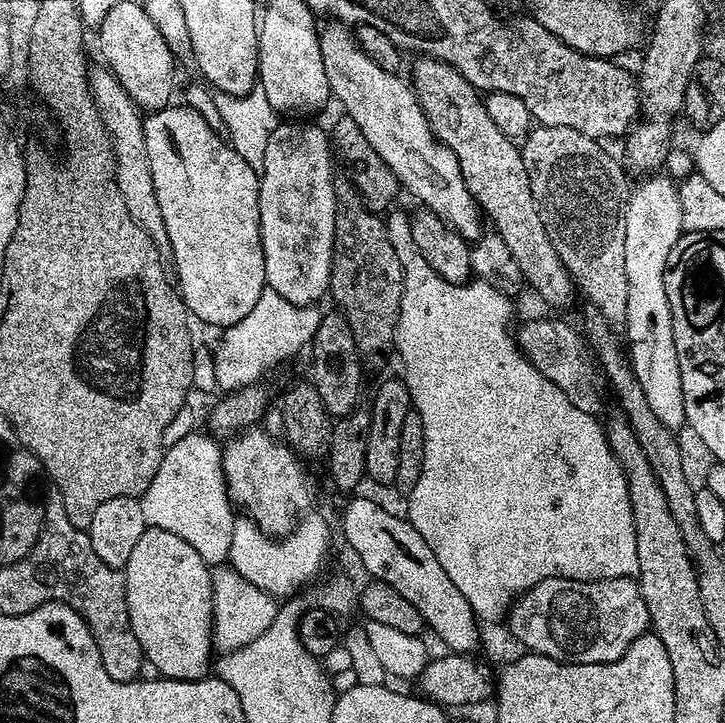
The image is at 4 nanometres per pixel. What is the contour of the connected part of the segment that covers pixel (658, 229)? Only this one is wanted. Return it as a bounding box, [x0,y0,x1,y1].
[623,174,687,430]

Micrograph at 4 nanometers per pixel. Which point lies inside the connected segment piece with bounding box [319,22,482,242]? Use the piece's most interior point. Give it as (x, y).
(385, 106)

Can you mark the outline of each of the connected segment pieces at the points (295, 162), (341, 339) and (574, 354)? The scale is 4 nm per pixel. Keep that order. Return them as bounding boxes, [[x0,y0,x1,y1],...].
[[259,120,336,307],[310,314,362,418],[514,320,606,417]]

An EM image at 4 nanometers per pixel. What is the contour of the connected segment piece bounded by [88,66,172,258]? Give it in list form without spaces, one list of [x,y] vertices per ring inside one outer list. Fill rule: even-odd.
[[[107,66],[99,67],[89,67],[88,83],[94,106],[98,108],[98,118],[102,118],[102,126],[106,126],[114,150],[118,190],[122,190],[122,199],[126,202],[126,210],[130,210],[130,218],[134,218],[134,222],[138,222],[138,226],[146,230],[156,251],[161,257],[171,257],[170,234],[166,234],[166,221],[162,218],[158,194],[154,194],[154,178],[150,175],[150,154],[146,154],[145,117],[130,94],[126,94],[116,75]]]

